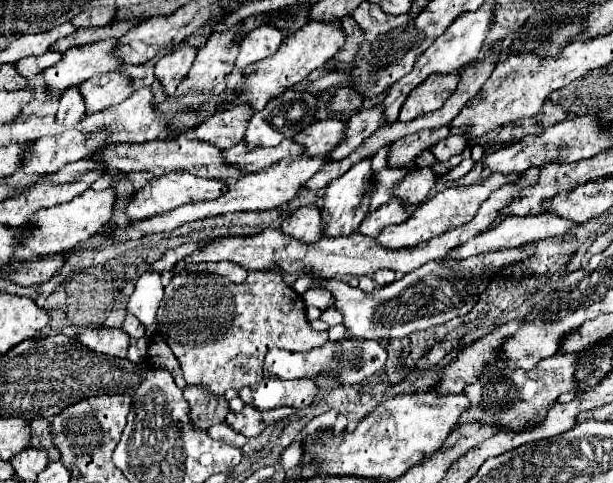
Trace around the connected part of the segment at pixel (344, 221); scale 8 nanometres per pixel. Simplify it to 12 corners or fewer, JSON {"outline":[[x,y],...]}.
{"outline":[[371,157],[323,193],[323,237],[355,233],[373,195]]}

